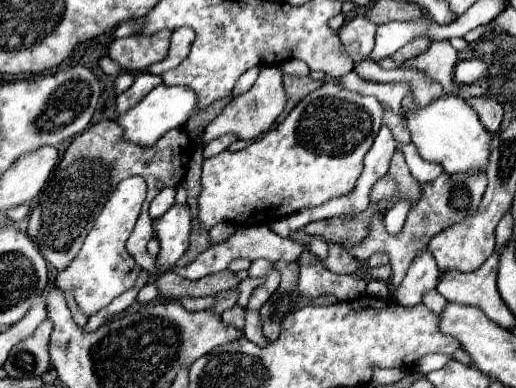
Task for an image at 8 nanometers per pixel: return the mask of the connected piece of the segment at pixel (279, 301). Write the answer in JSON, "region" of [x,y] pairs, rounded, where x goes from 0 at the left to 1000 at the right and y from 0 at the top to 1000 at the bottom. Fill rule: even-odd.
{"region":[[[539,675],[531,691],[547,701],[547,727],[535,742],[535,753],[523,763],[523,773],[504,794],[508,856],[523,881],[531,881],[543,866],[543,830],[554,809],[581,799],[597,784],[643,784],[643,763],[640,768],[636,763],[628,763],[628,768],[589,768],[574,747],[578,701],[581,701],[574,675]]]}

